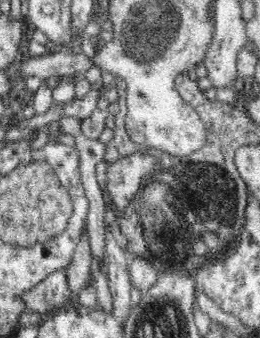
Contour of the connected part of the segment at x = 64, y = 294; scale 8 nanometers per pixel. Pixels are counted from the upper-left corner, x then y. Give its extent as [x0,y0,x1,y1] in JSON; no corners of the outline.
[24,269,71,314]

